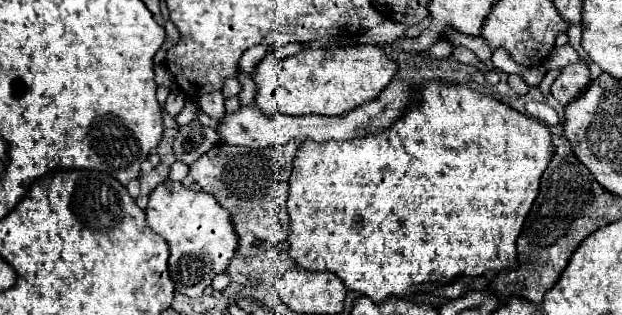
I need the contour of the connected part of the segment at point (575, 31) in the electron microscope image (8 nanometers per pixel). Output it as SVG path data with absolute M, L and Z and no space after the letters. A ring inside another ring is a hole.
M572 25L570 29L568 29L568 35L570 35L570 45L580 53L580 57L584 59L586 57L586 51L582 49L582 45L580 45L580 35L582 35L582 27L580 25Z

